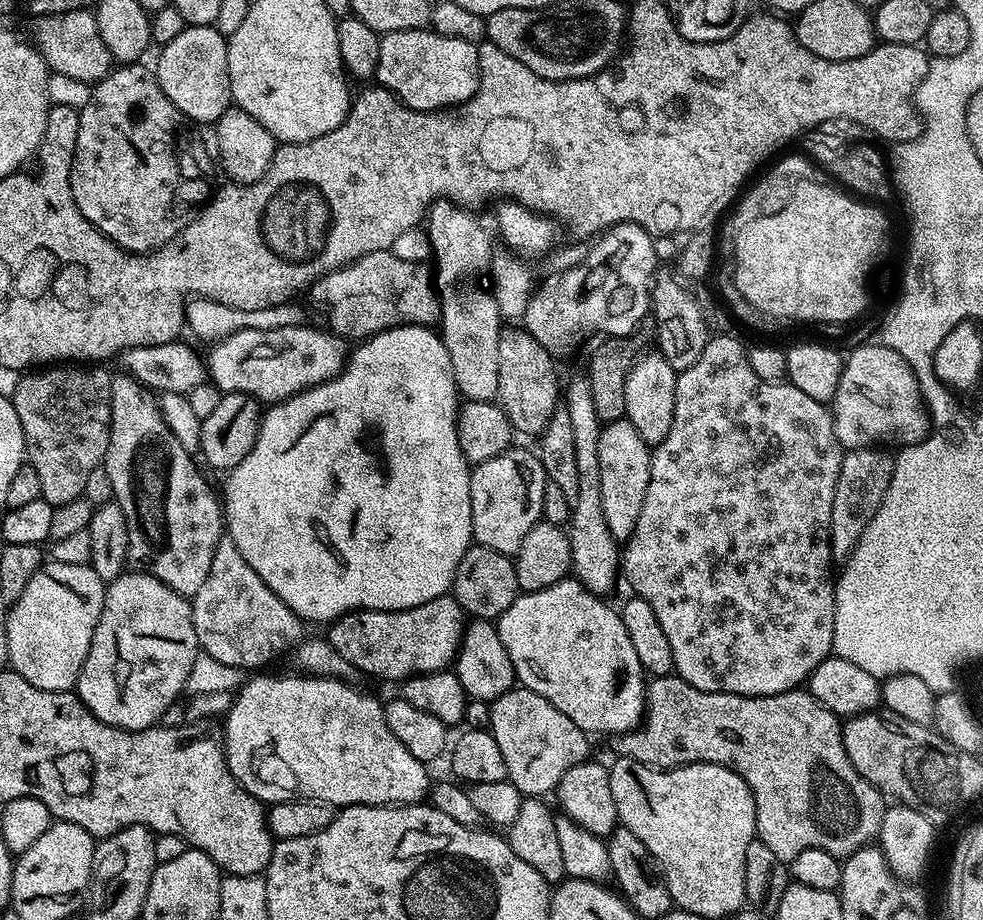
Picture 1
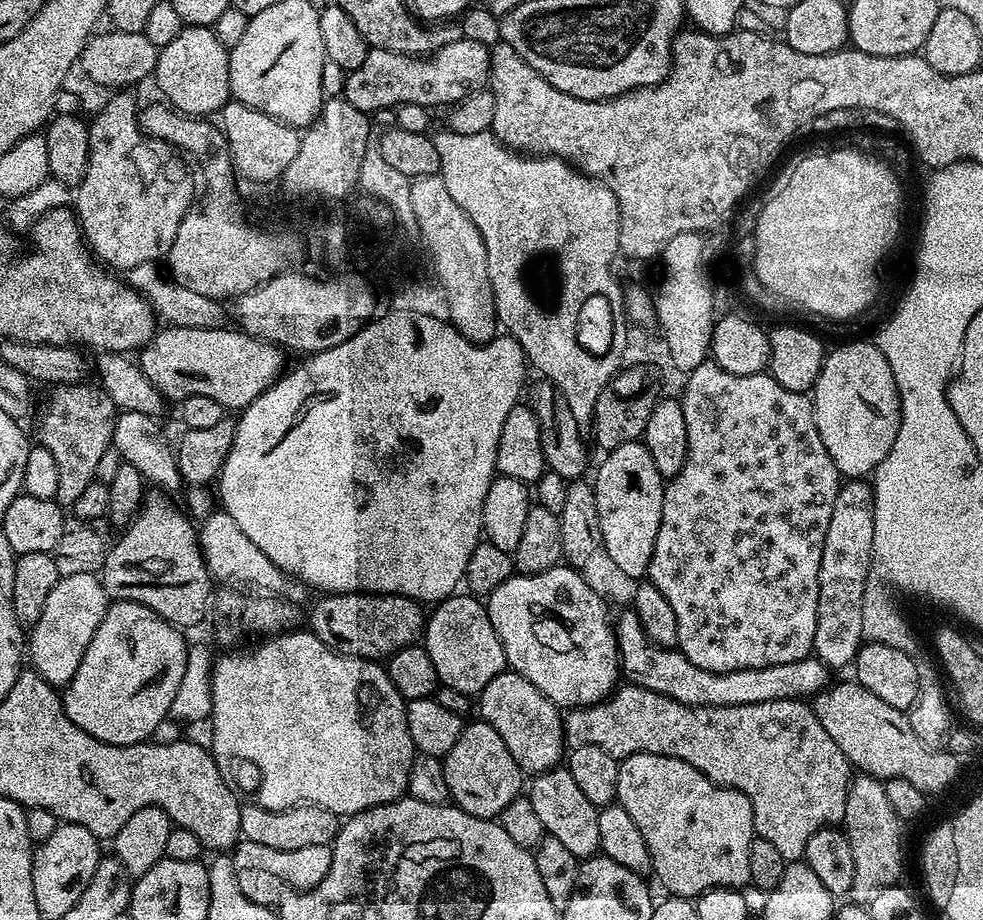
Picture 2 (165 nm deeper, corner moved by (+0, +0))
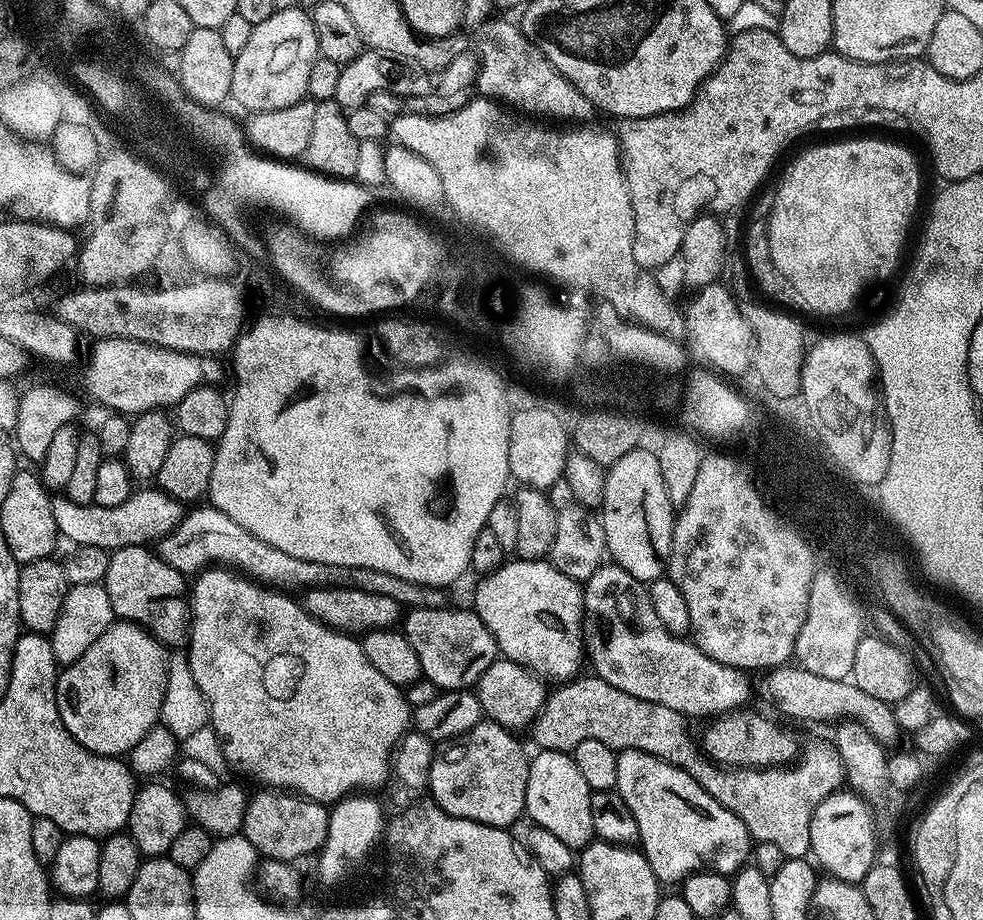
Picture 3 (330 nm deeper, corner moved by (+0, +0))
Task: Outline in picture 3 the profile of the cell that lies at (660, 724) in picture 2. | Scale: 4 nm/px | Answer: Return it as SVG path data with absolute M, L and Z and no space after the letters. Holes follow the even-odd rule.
M595 674L581 675L571 682L559 685L557 692L547 693L540 715L531 725L532 740L537 749L545 752L567 752L578 746L578 742L586 742L586 738L595 738L598 742L606 742L606 746L617 750L637 748L659 760L670 762L698 782L714 802L726 806L746 826L749 836L756 842L774 842L778 850L782 850L785 858L804 858L810 852L810 822L814 810L831 792L841 791L845 783L844 764L836 753L835 747L816 748L802 764L784 766L769 770L727 770L717 766L711 760L698 754L698 746L688 737L689 721L680 712L670 710L670 706L658 706L658 702L646 702L646 698L634 698L634 694L626 694L626 690L618 690L610 686L601 676Z

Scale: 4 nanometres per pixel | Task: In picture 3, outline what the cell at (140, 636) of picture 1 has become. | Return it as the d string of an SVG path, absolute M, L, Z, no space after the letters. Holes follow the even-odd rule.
M113 622L78 662L67 665L56 677L56 705L64 728L70 730L72 737L94 754L127 757L132 748L146 737L147 732L160 724L167 673L168 652L165 645L157 642L137 624Z

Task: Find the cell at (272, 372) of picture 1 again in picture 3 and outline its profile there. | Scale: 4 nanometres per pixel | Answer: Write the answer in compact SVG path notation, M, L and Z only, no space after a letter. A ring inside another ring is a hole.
M126 338L97 339L93 344L96 345L84 368L84 388L113 413L139 414L167 409L201 384L215 385L220 376L217 361L211 356L170 352L165 348L155 348L153 344Z

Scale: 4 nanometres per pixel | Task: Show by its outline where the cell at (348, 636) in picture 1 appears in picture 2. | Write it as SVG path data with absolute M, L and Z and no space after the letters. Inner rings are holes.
M334 592L319 598L321 600L308 616L307 627L326 647L343 656L384 662L398 650L415 645L421 639L426 612L408 596L388 596L384 592Z

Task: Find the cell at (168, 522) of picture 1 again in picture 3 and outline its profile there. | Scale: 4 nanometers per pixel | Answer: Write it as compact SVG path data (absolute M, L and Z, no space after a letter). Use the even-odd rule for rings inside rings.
M130 545L113 551L102 583L110 594L113 617L137 624L160 644L176 650L188 639L190 613L186 576L149 550L145 545Z

